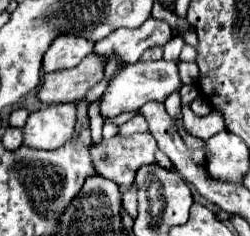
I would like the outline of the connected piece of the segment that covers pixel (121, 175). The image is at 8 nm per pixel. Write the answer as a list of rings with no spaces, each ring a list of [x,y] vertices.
[[[151,133],[135,135],[115,135],[111,139],[101,139],[101,143],[91,145],[93,167],[99,175],[113,179],[121,191],[129,191],[135,179],[135,169],[155,161],[157,141]]]

